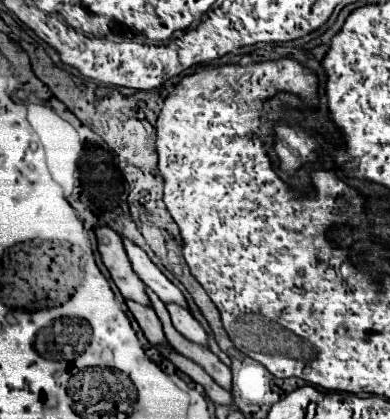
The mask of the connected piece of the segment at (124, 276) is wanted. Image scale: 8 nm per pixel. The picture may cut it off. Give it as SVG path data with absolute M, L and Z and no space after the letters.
M97 227L97 241L99 241L99 253L109 269L115 285L119 287L121 295L129 301L141 303L151 307L151 301L147 297L147 285L141 281L141 277L131 267L131 261L127 257L127 251L123 247L121 237L107 227Z

